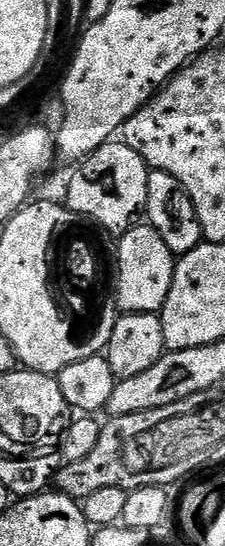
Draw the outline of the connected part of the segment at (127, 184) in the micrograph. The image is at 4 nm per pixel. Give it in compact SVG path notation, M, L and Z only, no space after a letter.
M123 140L107 141L73 169L76 170L68 181L68 208L98 222L109 234L127 230L137 220L136 212L145 208L150 170L142 155L125 145Z

